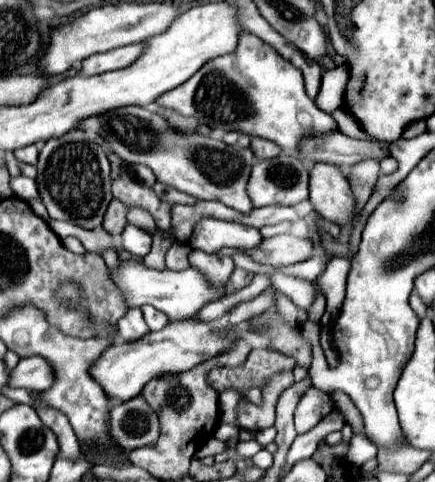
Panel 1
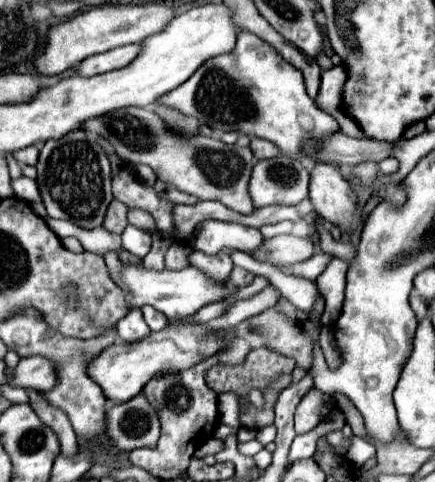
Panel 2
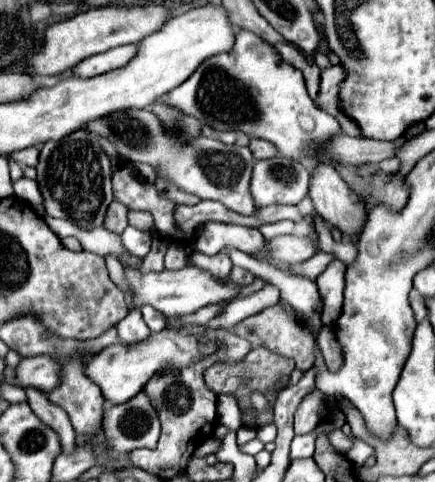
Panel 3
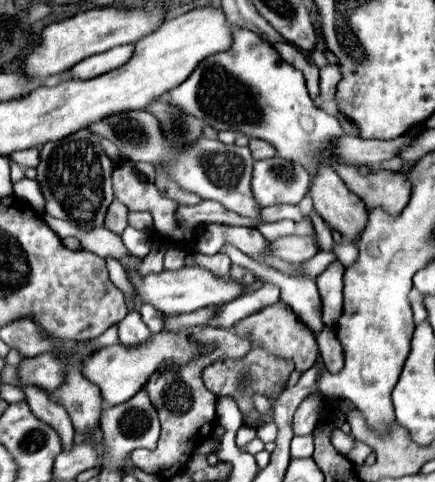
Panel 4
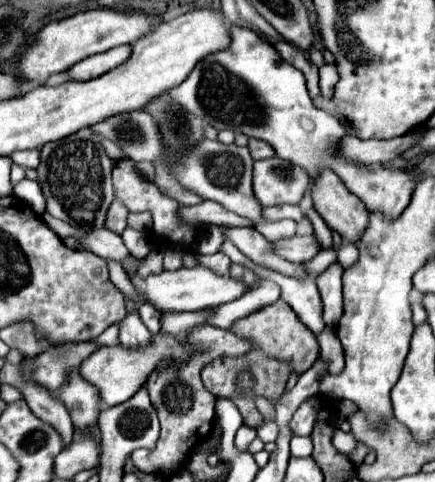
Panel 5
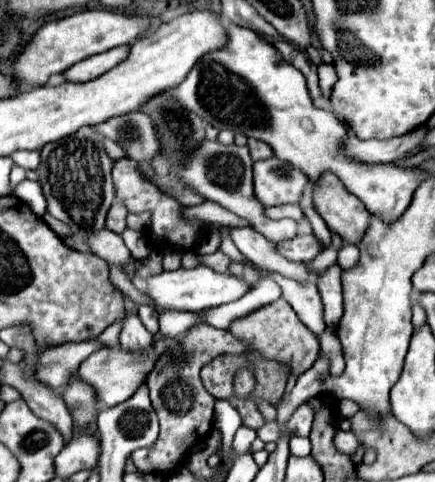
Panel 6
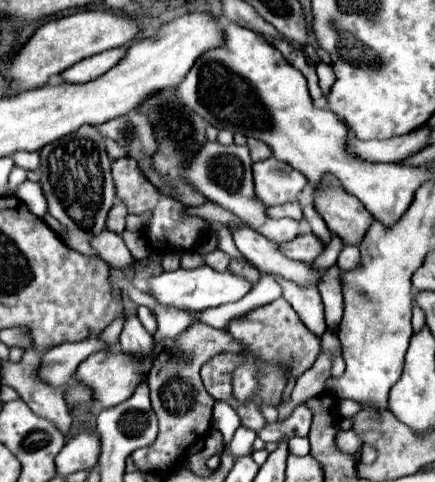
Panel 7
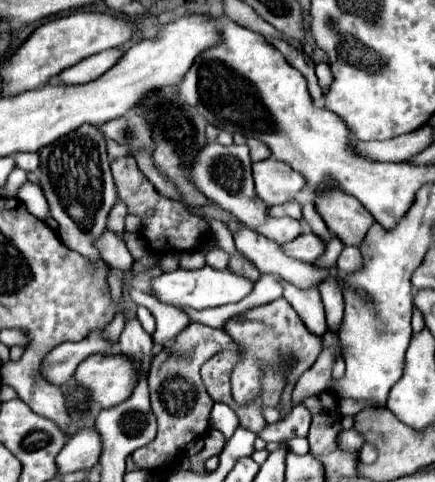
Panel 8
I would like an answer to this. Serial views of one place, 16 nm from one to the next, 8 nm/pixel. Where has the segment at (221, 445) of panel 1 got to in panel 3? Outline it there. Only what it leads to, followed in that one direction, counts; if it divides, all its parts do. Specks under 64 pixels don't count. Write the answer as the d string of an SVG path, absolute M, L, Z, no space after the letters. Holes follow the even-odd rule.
M208 438L202 446L196 448L196 456L208 456L208 454L216 454L218 450L222 448L222 440L216 440L216 438Z

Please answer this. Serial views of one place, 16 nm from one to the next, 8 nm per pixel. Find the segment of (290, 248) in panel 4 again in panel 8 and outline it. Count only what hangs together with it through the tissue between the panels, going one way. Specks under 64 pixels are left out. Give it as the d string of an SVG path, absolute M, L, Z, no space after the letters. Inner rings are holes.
M302 234L296 240L290 240L286 244L282 244L284 252L296 260L306 260L306 262L314 262L324 250L326 244L316 236L316 234Z

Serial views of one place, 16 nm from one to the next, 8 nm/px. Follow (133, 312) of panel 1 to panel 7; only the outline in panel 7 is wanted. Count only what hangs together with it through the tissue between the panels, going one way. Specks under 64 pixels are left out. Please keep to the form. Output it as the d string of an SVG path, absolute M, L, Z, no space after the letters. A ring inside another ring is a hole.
M138 316L126 318L122 334L120 334L120 350L142 356L142 354L148 354L152 350L152 346L154 346L154 338L140 324Z

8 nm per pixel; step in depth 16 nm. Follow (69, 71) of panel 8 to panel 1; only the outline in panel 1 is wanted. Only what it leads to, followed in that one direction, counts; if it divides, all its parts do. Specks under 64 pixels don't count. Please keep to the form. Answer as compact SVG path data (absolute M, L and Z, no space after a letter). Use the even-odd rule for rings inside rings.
M130 44L130 46L124 46L124 48L116 48L116 50L108 50L108 52L100 52L100 54L88 56L84 60L82 74L94 76L94 74L102 74L102 72L126 68L142 52L144 52L144 44Z

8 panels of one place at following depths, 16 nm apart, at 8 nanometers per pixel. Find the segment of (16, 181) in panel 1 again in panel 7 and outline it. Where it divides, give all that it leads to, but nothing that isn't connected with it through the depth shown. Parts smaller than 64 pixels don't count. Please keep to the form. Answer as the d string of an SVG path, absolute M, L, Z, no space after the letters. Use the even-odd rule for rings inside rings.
M24 180L18 188L16 188L16 196L28 204L30 212L34 212L34 216L40 216L44 218L46 216L46 200L44 200L44 194L42 194L42 188L38 182L30 182L30 180Z

